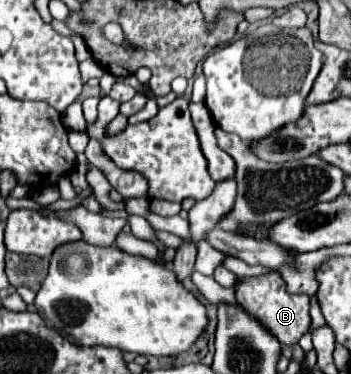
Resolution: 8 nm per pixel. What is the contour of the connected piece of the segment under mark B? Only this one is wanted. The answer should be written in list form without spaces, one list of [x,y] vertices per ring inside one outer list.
[[[274,271],[260,277],[250,279],[238,279],[236,281],[236,301],[238,305],[252,315],[256,321],[260,321],[282,345],[296,345],[302,335],[310,329],[310,297],[308,295],[290,295],[286,291],[286,283],[282,277]]]

